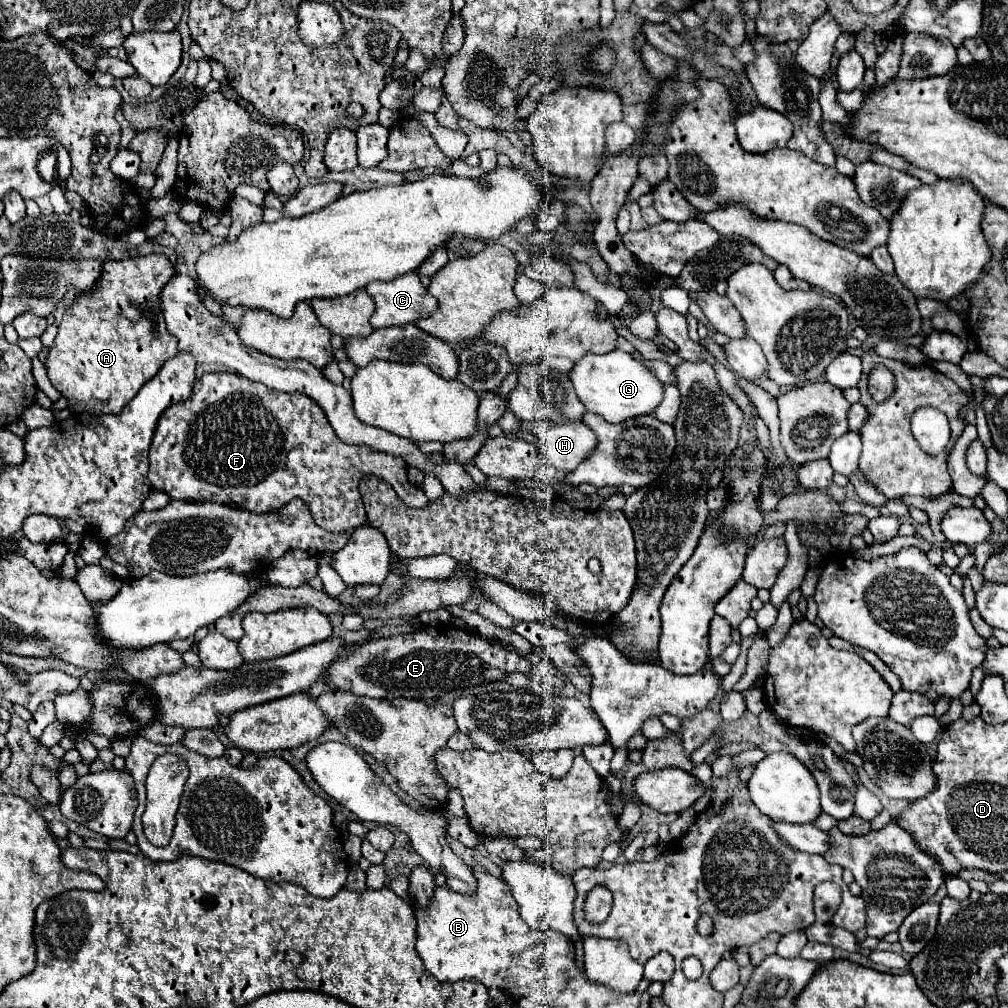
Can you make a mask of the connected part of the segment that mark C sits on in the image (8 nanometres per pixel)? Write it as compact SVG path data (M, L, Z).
M416 273L398 275L398 279L390 279L390 281L368 283L366 293L372 297L372 301L376 305L376 311L370 317L370 323L372 323L374 329L416 323L418 319L432 315L438 309L438 301L426 291L426 287L420 283L420 277Z

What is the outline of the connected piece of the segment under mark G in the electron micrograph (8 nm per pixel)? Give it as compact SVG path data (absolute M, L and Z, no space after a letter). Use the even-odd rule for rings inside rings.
M620 349L604 355L584 355L570 371L570 381L586 411L604 417L608 423L622 423L640 415L652 415L664 393L664 383L640 359Z

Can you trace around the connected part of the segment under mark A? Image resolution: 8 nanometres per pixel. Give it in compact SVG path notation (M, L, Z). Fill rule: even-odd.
M166 255L106 261L102 283L98 283L90 295L78 295L72 307L64 313L64 319L58 325L58 335L46 359L46 369L52 385L62 393L64 399L68 399L68 409L72 413L122 413L124 405L132 401L138 389L178 353L178 343L172 335L168 335L162 313L158 311L158 291L162 291L162 283L166 283L170 275L174 275L174 267ZM141 309L146 309L146 316Z

